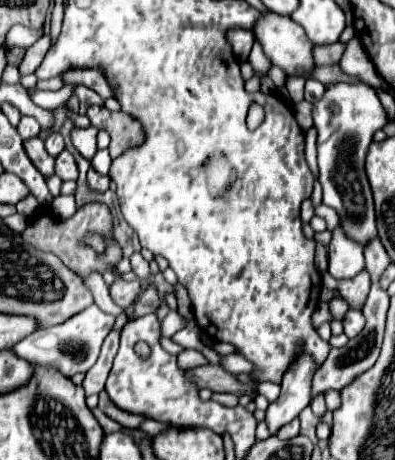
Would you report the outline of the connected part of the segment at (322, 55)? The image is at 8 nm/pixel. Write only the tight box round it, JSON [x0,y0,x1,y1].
[313,43,345,67]

